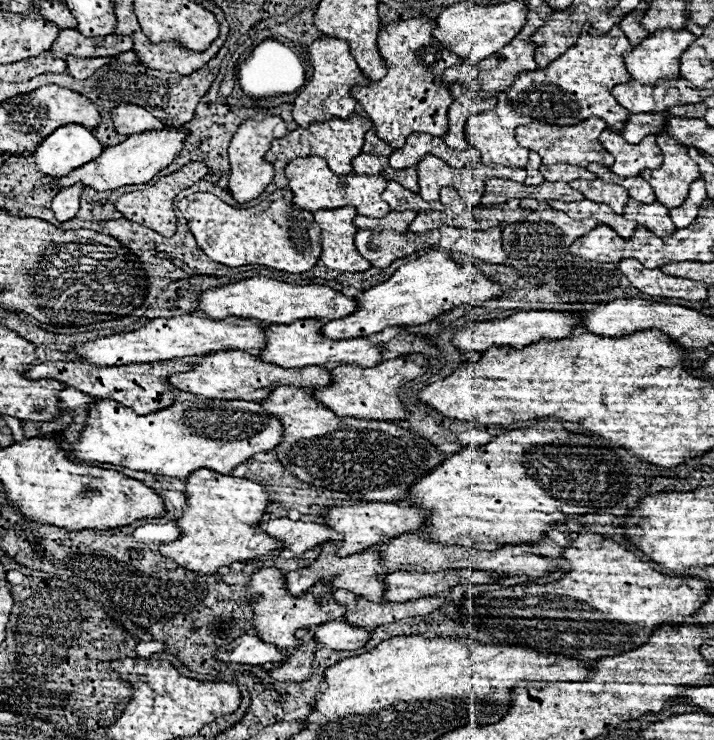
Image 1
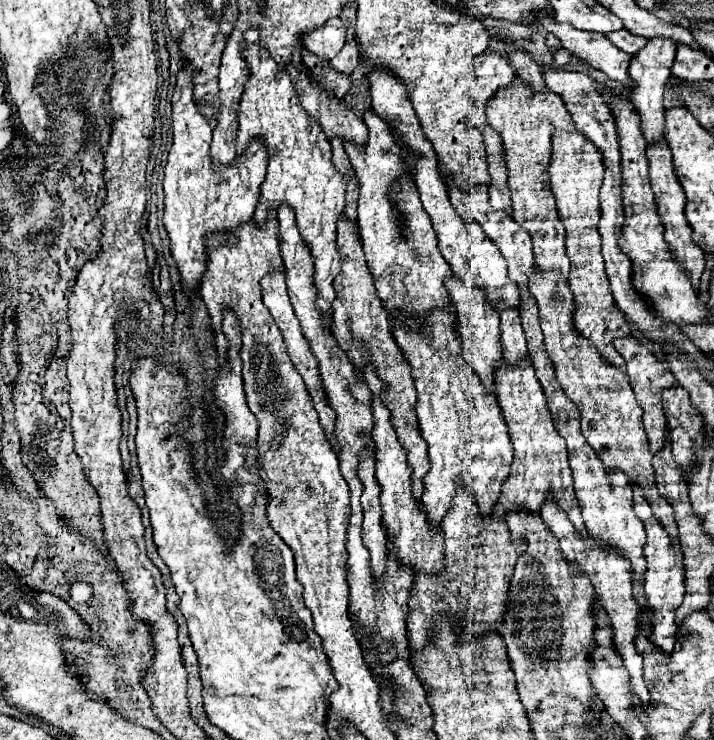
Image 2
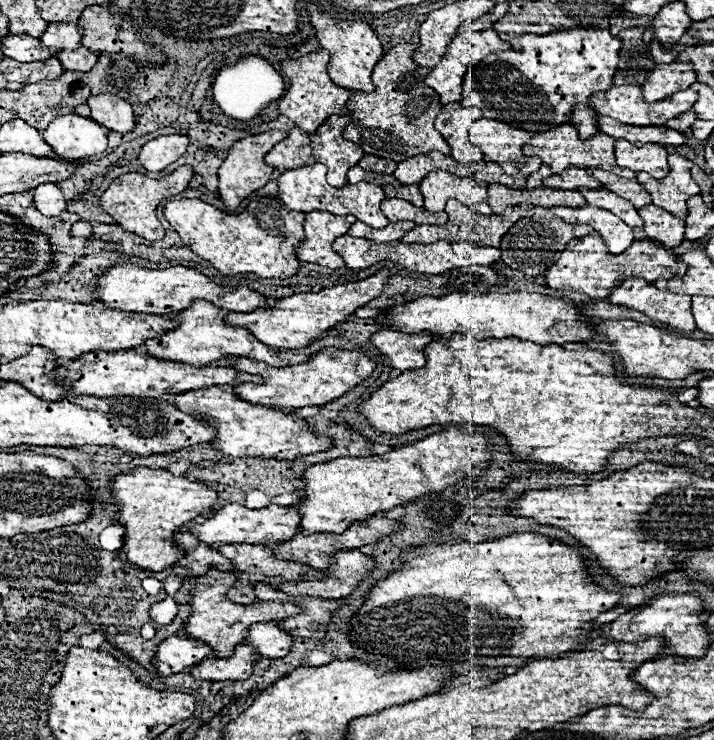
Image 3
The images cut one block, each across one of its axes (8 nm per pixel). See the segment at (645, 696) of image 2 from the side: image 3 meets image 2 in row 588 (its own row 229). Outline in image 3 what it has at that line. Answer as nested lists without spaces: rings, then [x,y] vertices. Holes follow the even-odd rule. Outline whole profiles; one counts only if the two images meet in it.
[[[588,204],[582,208],[560,206],[560,208],[554,208],[552,212],[570,224],[592,226],[596,232],[600,232],[600,236],[604,238],[612,254],[622,254],[634,242],[632,228],[628,228],[618,216],[612,216],[612,212],[604,212],[602,208],[588,206]]]

